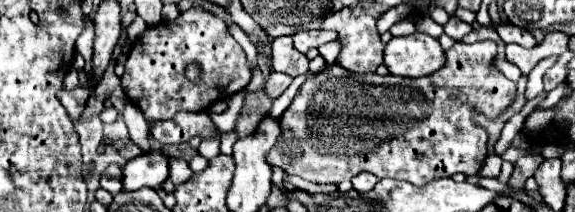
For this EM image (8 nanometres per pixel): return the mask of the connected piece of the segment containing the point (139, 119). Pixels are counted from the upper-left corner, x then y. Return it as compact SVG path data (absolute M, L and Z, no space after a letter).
M132 102L126 104L124 112L122 112L122 118L128 126L128 132L130 132L130 140L136 142L144 152L150 150L150 142L148 142L148 134L150 134L150 128L148 128L148 122L146 118L142 116L140 108L134 106Z

